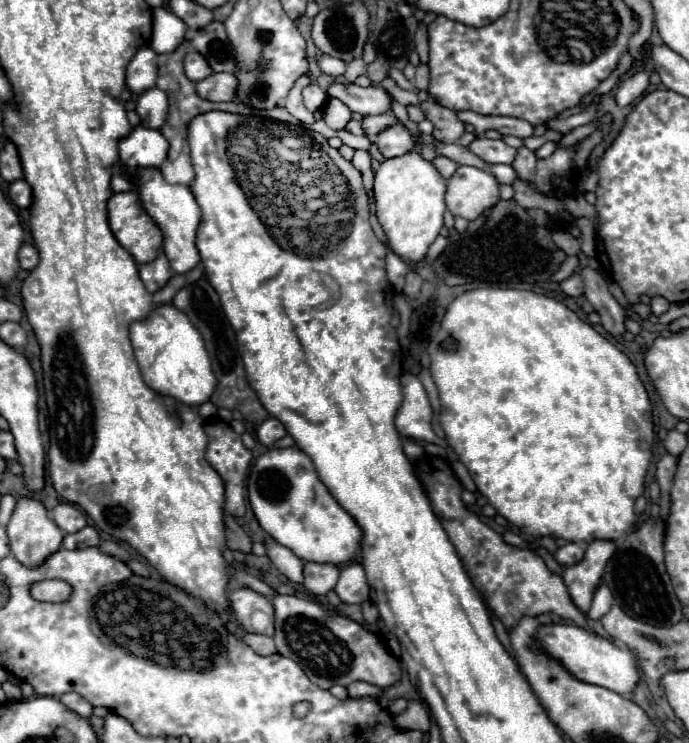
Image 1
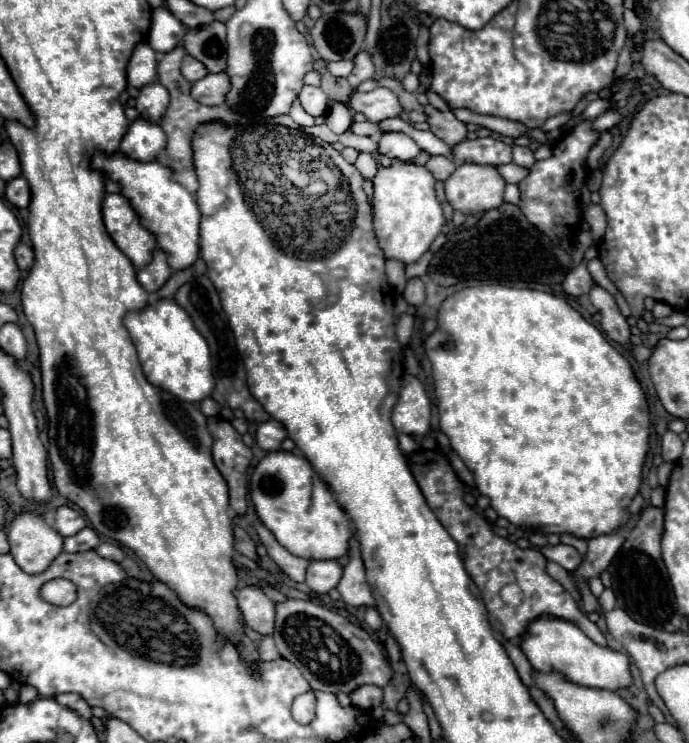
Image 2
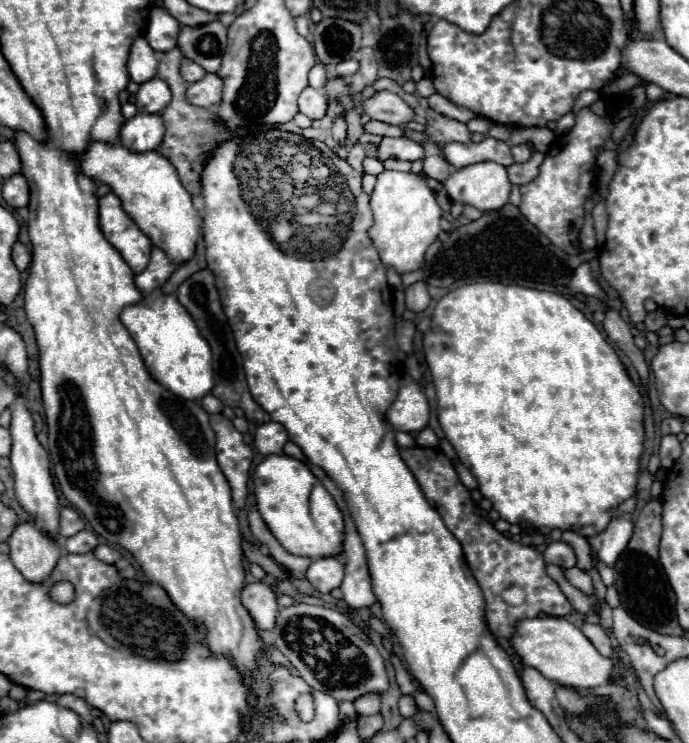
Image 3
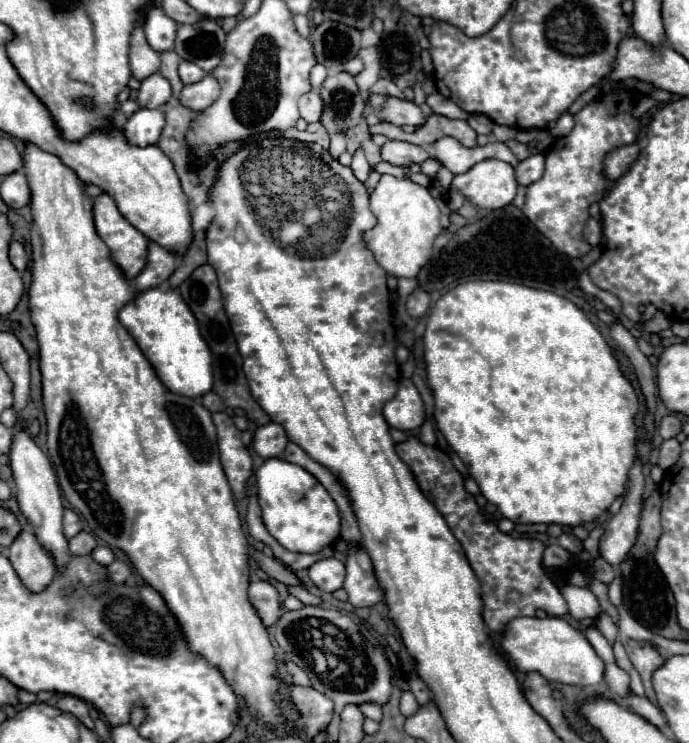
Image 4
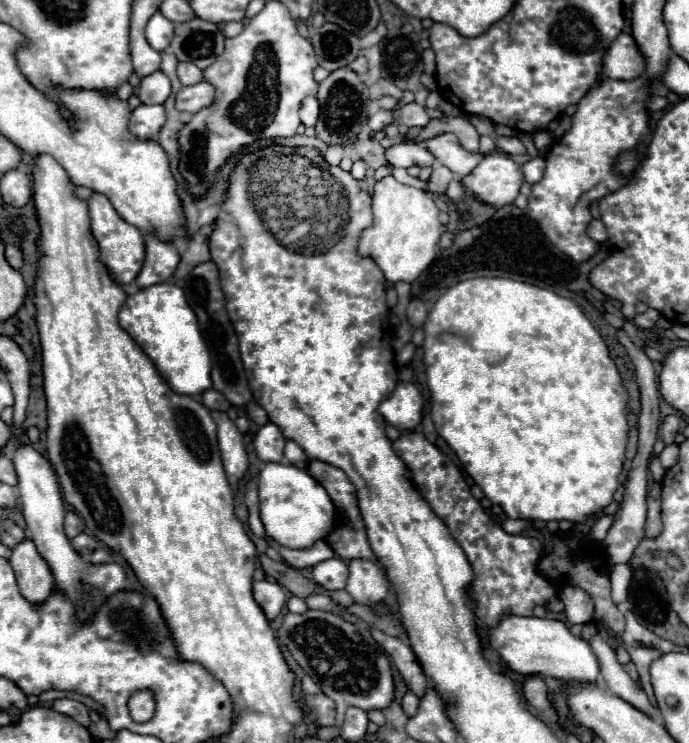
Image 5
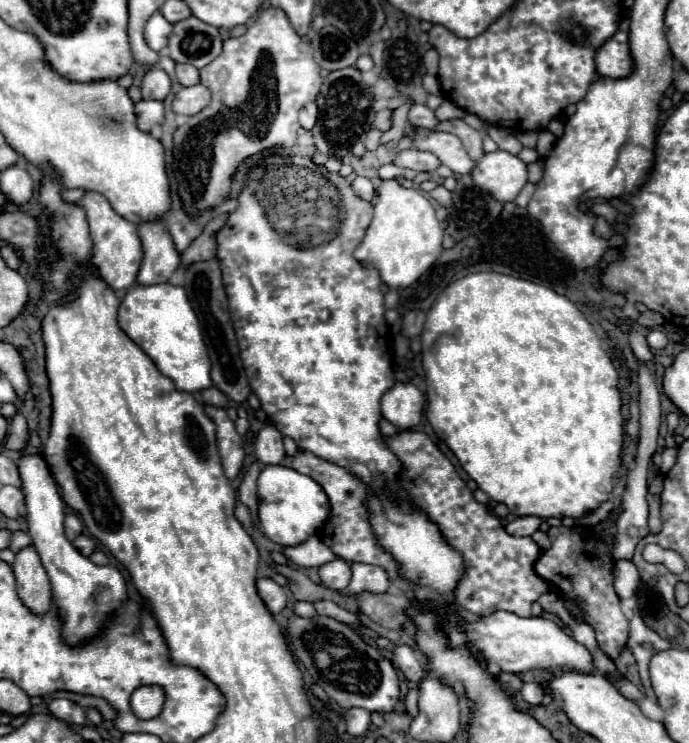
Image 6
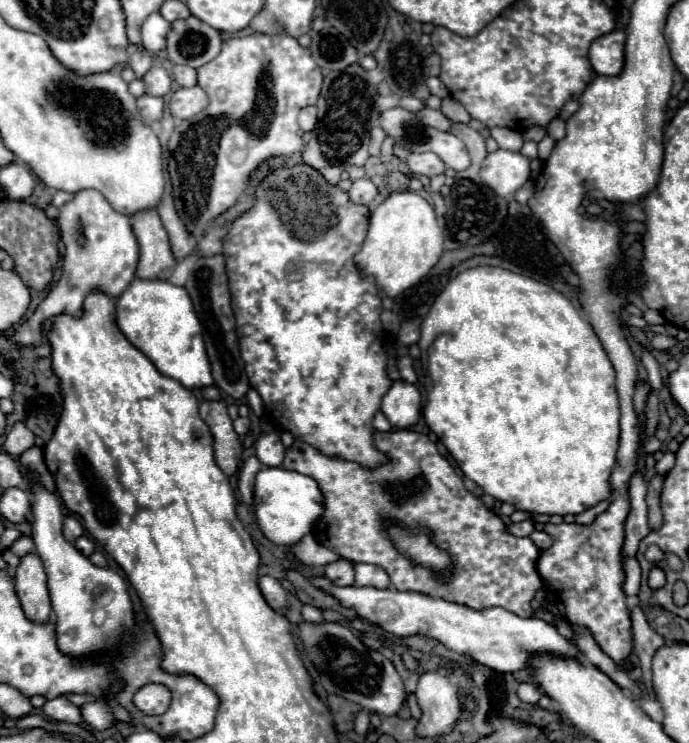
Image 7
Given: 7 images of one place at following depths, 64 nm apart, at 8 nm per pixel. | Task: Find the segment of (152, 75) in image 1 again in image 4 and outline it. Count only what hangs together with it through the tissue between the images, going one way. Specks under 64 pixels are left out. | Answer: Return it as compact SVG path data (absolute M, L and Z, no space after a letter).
M140 20L132 32L132 40L130 40L130 68L132 68L132 76L136 80L144 80L148 76L152 76L154 72L158 72L160 68L160 54L156 50L150 48L150 44L144 38L144 22Z

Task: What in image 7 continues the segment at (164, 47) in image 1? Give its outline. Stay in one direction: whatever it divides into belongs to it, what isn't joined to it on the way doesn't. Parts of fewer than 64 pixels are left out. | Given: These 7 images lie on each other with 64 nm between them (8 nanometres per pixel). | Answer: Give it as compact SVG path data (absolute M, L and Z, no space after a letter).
M158 12L148 16L146 22L142 24L142 46L154 54L164 50L168 28L170 28L170 22L166 22Z

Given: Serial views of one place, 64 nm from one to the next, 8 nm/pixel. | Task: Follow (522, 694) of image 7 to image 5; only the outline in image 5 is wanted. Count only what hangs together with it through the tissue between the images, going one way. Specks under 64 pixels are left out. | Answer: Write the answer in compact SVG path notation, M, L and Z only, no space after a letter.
M530 676L528 682L524 682L522 692L524 692L524 698L528 700L528 704L538 712L540 718L544 718L548 722L558 722L558 712L554 710L552 702L548 700L548 688L540 676Z

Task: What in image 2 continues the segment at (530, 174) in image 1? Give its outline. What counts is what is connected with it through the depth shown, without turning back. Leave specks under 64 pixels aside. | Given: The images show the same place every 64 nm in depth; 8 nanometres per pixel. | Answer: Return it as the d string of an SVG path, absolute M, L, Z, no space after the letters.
M514 146L514 164L520 166L520 168L532 168L534 166L534 154L530 148L526 146Z

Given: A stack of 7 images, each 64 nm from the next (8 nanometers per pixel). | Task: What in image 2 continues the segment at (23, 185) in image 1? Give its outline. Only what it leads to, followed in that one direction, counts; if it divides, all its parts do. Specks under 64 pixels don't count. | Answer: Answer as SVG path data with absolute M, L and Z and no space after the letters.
M18 176L16 180L10 180L6 184L6 198L10 204L14 204L16 208L26 208L28 202L30 202L30 188L28 188L28 182Z

